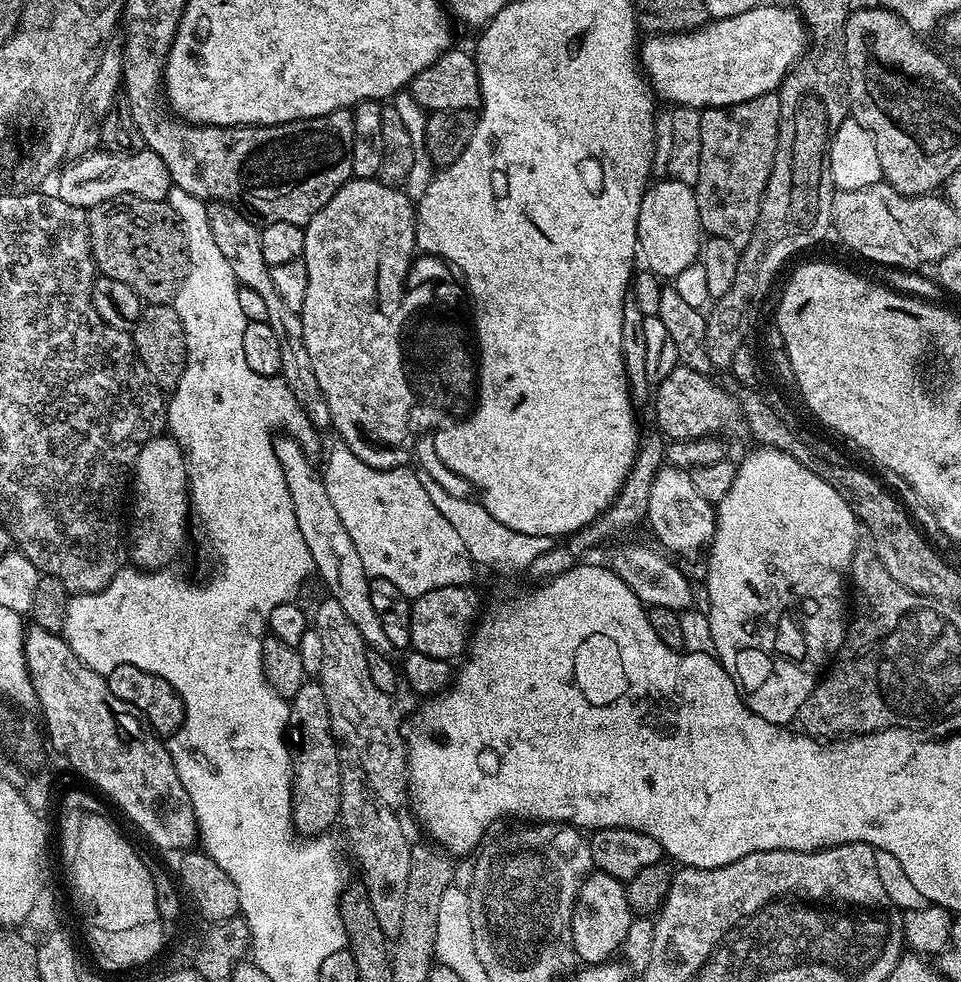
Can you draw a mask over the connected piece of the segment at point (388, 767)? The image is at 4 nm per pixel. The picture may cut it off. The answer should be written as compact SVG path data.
M331 598L324 601L316 608L316 620L314 616L314 632L320 635L320 673L318 679L322 690L326 694L326 706L328 717L332 720L333 733L345 736L347 743L356 750L361 766L365 768L369 786L376 793L376 799L383 805L397 806L403 800L409 799L408 794L408 750L405 737L402 735L402 724L396 721L396 708L392 705L393 697L374 684L367 666L369 649L358 630L354 630L354 624L342 611L342 606Z

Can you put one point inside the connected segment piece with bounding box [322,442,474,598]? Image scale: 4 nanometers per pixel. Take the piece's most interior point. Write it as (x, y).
(399, 534)

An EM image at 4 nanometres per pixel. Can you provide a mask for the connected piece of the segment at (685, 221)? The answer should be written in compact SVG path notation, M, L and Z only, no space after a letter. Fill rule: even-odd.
M671 178L661 179L646 188L639 206L636 237L645 267L661 279L672 280L688 265L695 263L702 243L695 189Z

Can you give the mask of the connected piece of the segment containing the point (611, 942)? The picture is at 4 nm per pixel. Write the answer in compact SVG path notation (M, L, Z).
M589 872L578 890L572 911L572 949L576 952L577 961L588 966L611 961L612 955L615 952L617 955L623 949L624 939L626 934L630 934L633 919L632 907L628 905L627 887L605 872Z

